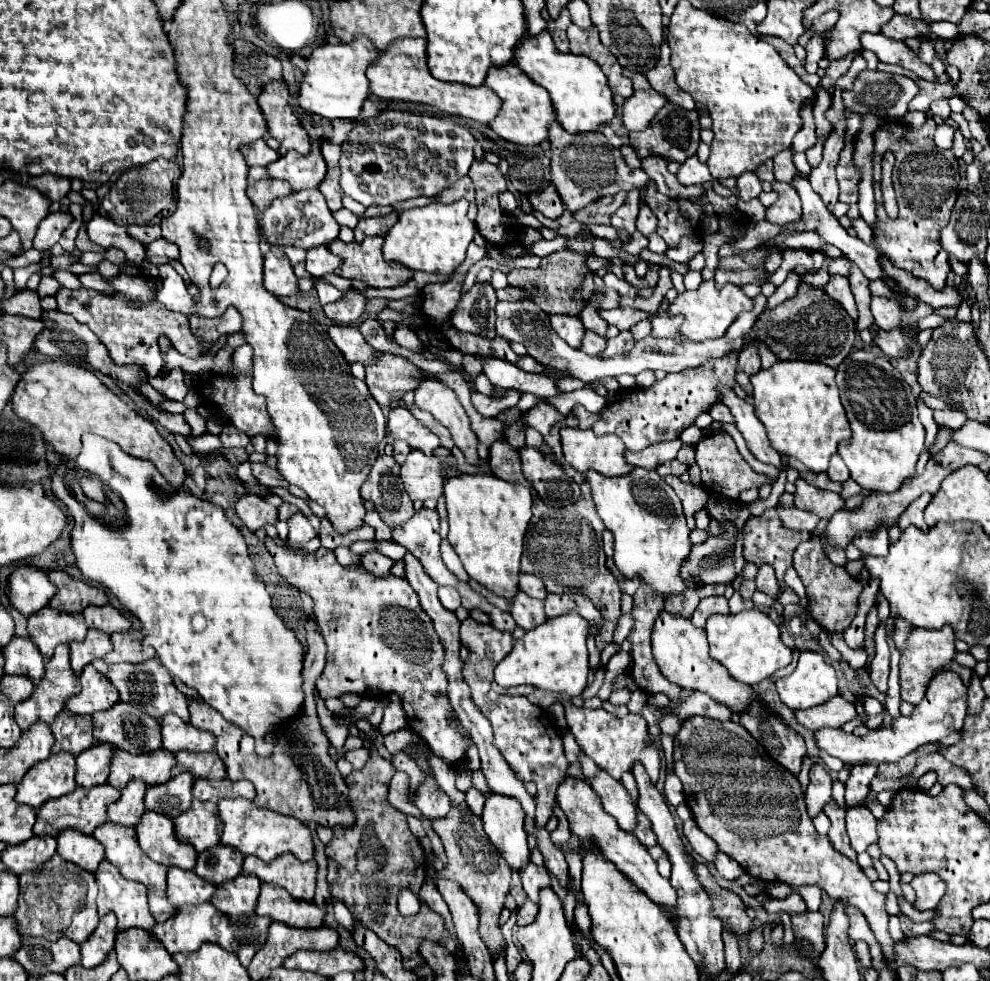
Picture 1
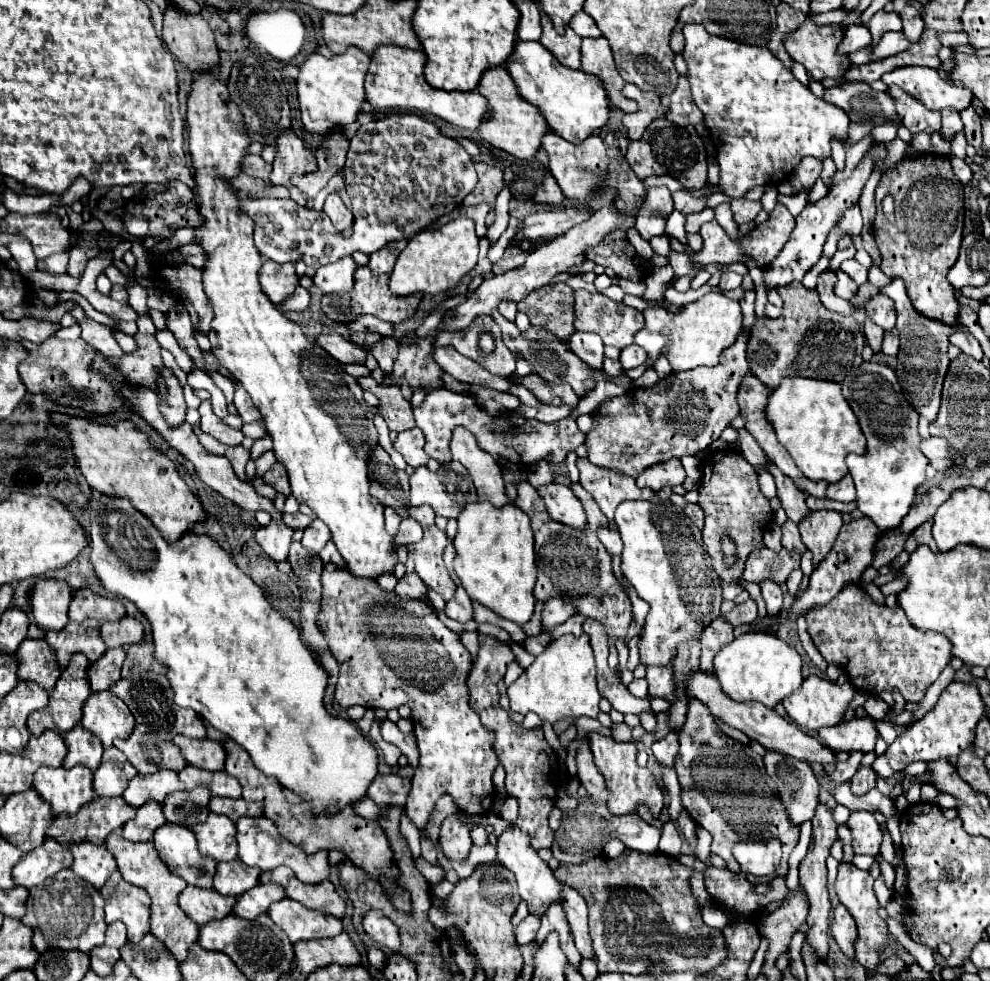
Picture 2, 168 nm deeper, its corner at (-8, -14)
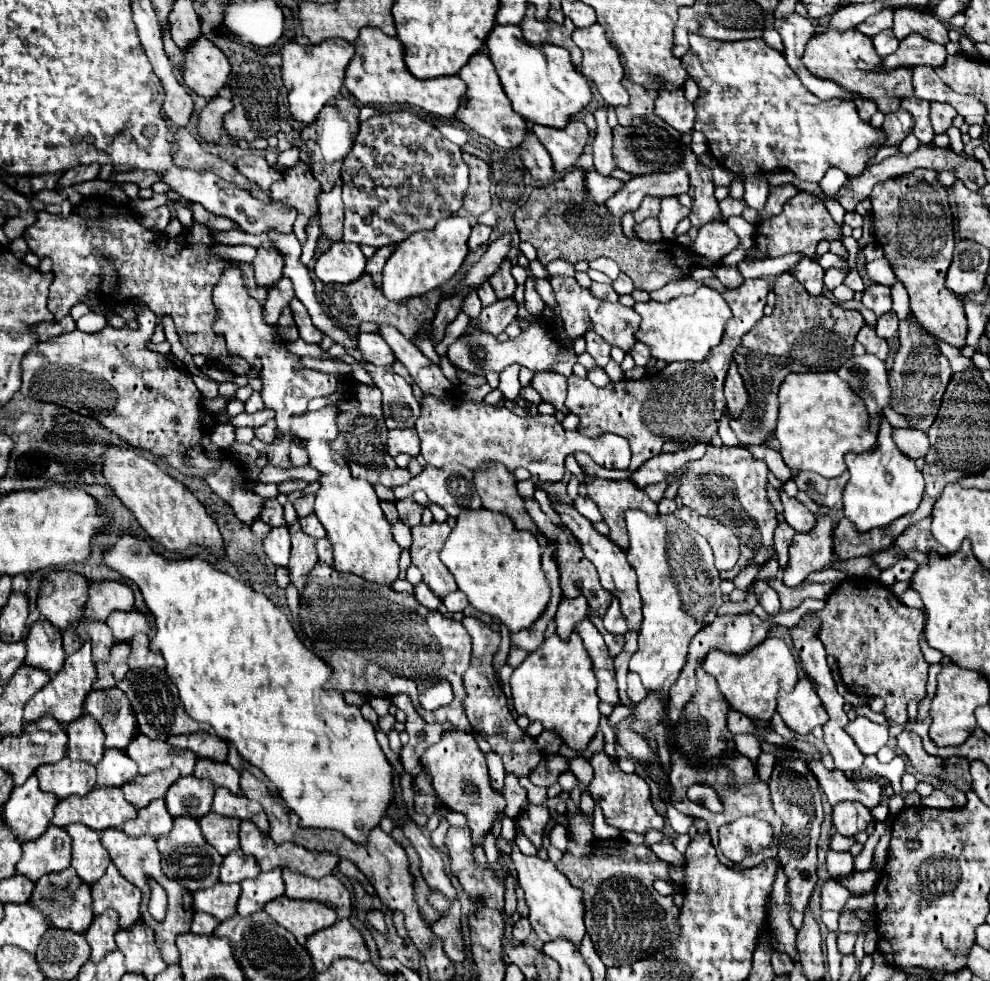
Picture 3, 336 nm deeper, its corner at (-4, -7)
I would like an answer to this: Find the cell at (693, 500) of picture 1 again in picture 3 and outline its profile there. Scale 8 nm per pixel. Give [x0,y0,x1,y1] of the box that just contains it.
[675,506,739,570]

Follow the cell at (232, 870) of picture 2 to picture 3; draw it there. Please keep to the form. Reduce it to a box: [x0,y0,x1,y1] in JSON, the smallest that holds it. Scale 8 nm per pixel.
[221,850,261,884]

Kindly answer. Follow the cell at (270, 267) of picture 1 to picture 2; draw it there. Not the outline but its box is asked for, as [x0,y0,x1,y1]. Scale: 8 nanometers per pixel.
[261,261,299,305]

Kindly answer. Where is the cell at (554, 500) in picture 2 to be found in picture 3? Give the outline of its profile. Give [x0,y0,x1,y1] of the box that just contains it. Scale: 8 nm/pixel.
[553,502,643,632]

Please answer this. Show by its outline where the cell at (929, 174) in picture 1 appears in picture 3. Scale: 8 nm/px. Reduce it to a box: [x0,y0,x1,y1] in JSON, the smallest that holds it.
[871,176,967,348]

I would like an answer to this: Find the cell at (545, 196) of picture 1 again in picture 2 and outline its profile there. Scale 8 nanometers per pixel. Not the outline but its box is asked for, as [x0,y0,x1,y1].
[535,175,563,207]

